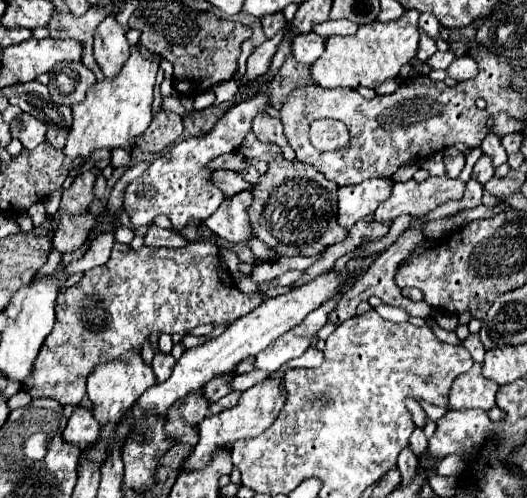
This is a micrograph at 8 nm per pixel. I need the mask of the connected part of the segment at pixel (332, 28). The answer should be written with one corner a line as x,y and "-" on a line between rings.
327,20
327,22
321,22
313,28
315,34
323,36
323,38
329,38
329,36
351,36
357,32
357,24
349,22
349,20

